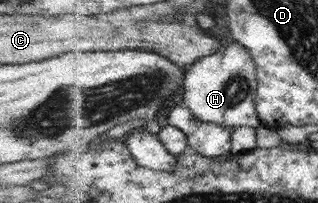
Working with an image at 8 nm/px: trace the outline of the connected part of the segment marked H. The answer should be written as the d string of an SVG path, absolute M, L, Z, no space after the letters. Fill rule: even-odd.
M228 39L216 54L186 68L184 105L204 122L218 123L233 130L262 127L256 103L259 86L258 63L239 40Z

